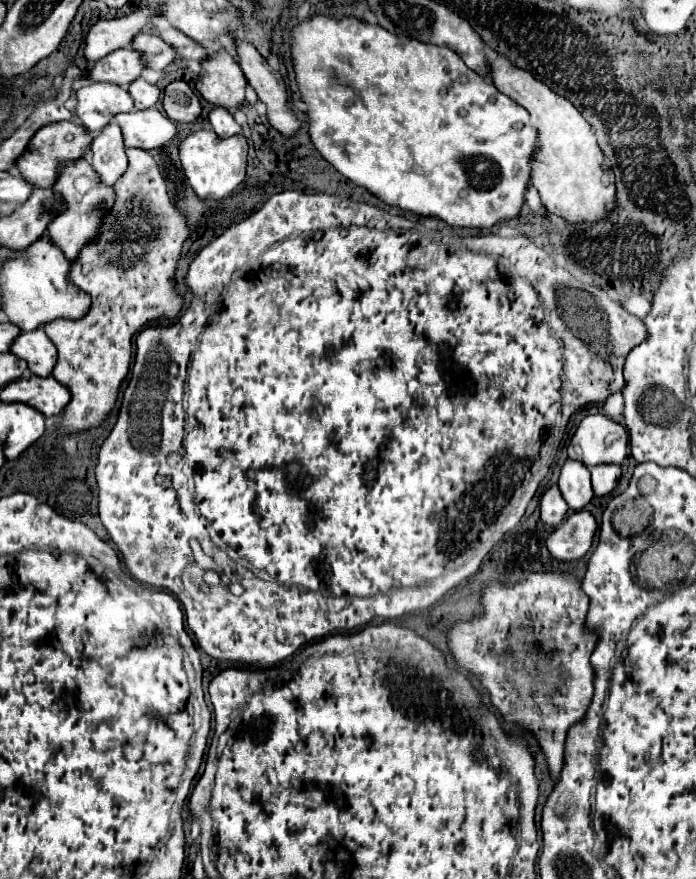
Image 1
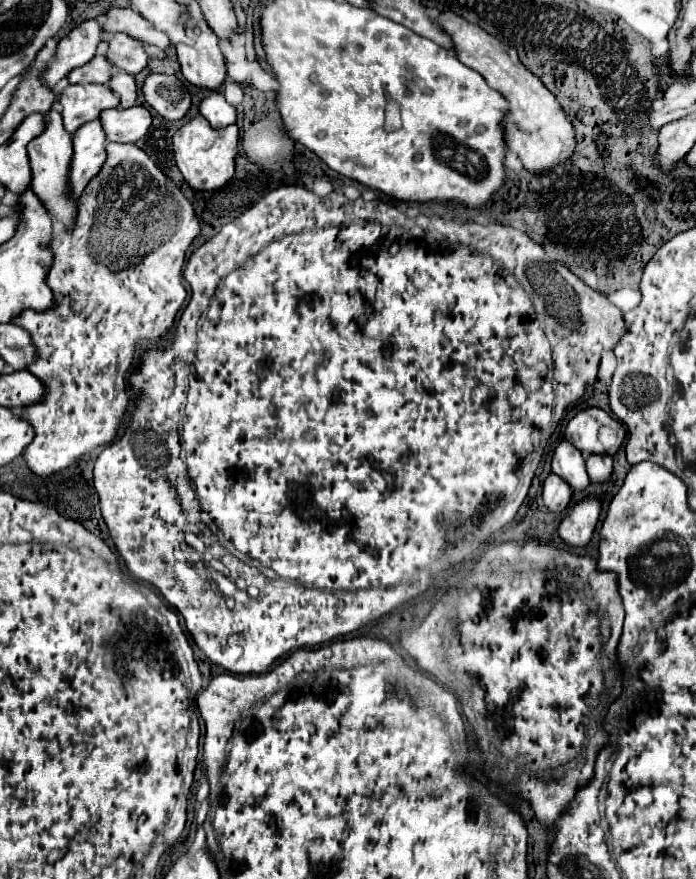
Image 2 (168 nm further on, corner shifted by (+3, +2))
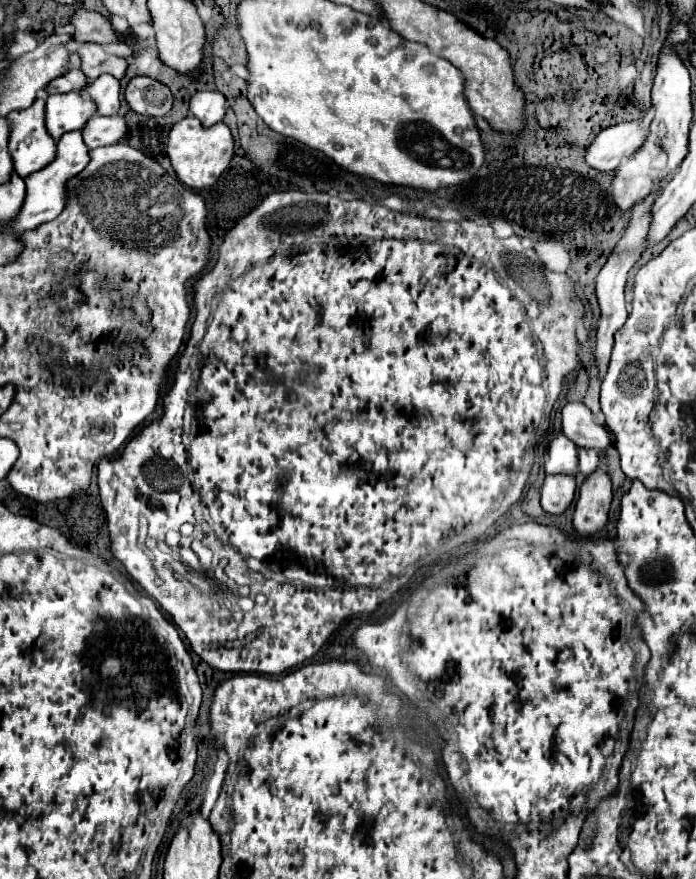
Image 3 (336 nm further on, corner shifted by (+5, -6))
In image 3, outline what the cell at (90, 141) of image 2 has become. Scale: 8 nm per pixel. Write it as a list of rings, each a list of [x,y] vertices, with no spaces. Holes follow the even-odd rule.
[[[81,132],[63,134],[63,138],[57,142],[55,162],[51,162],[49,166],[45,166],[43,170],[39,170],[35,174],[31,174],[31,178],[25,178],[27,198],[23,202],[23,210],[19,212],[19,218],[15,218],[15,222],[13,222],[13,230],[17,230],[17,232],[33,230],[33,228],[57,218],[67,204],[67,182],[75,174],[79,174],[79,170],[85,170],[89,162],[91,162],[89,148],[85,146]]]

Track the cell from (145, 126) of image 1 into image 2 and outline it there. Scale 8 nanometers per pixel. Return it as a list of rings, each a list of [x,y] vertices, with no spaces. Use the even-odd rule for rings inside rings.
[[[143,106],[111,108],[101,112],[99,122],[105,130],[107,142],[137,142],[147,134],[151,114]]]

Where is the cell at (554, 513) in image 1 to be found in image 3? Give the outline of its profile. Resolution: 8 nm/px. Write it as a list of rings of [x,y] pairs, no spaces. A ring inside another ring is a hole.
[[[545,476],[541,488],[541,506],[549,514],[563,514],[575,496],[575,478],[571,476]]]

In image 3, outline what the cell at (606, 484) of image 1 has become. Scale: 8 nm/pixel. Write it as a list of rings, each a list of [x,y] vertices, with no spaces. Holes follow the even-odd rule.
[[[579,450],[579,472],[583,476],[589,476],[597,470],[601,462],[601,454],[599,450]]]

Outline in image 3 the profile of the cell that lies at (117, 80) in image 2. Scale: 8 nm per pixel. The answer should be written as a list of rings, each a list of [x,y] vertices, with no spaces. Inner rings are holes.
[[[99,76],[97,80],[89,82],[89,86],[83,90],[83,94],[91,100],[95,100],[97,110],[101,116],[113,116],[119,112],[121,106],[121,84],[113,76]]]

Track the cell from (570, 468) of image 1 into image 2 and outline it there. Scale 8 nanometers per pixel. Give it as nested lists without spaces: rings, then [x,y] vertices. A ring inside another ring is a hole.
[[[567,440],[559,442],[559,446],[555,448],[551,466],[553,466],[553,472],[561,474],[561,478],[565,478],[571,484],[573,490],[587,488],[589,476],[587,476],[587,470],[585,470],[585,458]]]

